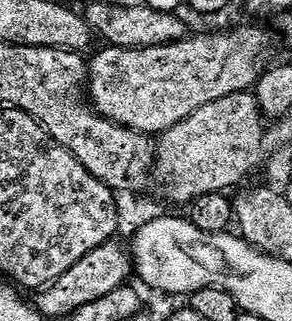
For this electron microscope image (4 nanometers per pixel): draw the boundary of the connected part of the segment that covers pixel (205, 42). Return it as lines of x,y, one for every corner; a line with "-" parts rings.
238,27
235,31
218,31
215,35
191,34
175,43
152,49
103,46
103,51
88,63
89,102
98,114
108,121
139,131
141,135
157,137
163,131
172,129
172,125
180,125
180,121
192,117
192,113
196,113
196,109
203,105
212,105
212,101
220,101
220,97
228,97
237,91
250,91
257,87
258,78
271,66
275,58
273,55
276,39
269,30
267,31
262,27

